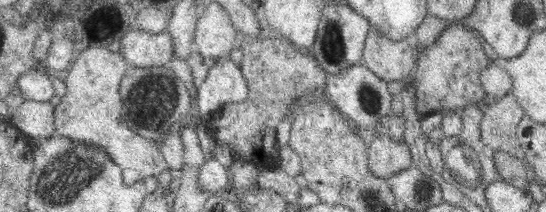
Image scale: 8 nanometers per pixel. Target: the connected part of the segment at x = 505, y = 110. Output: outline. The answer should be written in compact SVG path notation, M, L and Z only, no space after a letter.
M514 93L499 97L494 105L483 111L480 127L484 144L493 150L502 150L524 161L525 153L516 138L516 127L526 115L516 102Z

